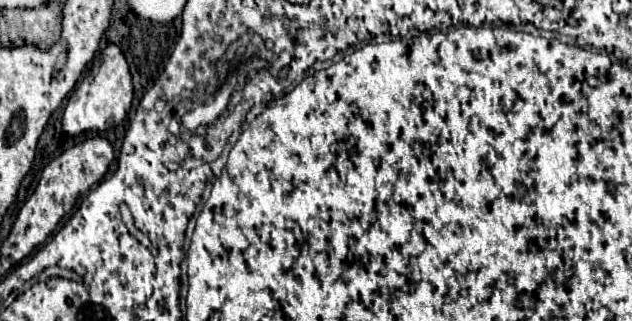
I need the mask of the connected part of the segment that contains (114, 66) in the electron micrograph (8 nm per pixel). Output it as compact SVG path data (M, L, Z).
M108 44L92 62L92 68L86 72L82 84L70 94L70 100L62 118L64 132L70 136L76 136L86 130L108 130L118 126L130 110L132 94L134 94L134 86L132 86L132 74L130 74L126 56L120 50L120 46Z

